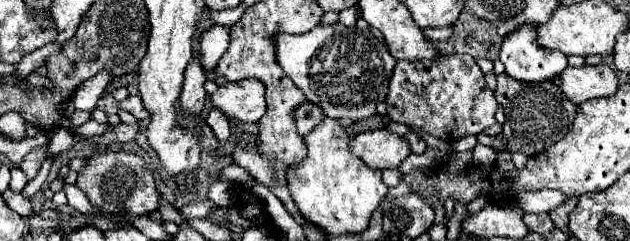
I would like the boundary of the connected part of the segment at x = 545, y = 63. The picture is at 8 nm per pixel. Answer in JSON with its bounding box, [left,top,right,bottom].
[499,23,567,83]

